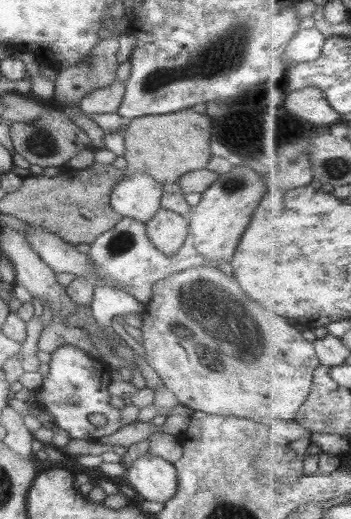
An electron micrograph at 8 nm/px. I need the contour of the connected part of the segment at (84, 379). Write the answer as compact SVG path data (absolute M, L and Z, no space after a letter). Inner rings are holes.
M61 345L54 351L50 354L47 376L42 379L38 389L38 407L46 410L54 418L55 425L67 430L71 439L94 442L101 436L109 436L119 430L124 424L121 413L119 409L109 404L107 393L107 386L112 382L109 378L109 367L99 362L97 358L83 354L80 348L73 345ZM69 398L73 398L75 402L67 404ZM94 413L99 413L106 419L106 424L101 428L93 426L88 421L88 416Z

